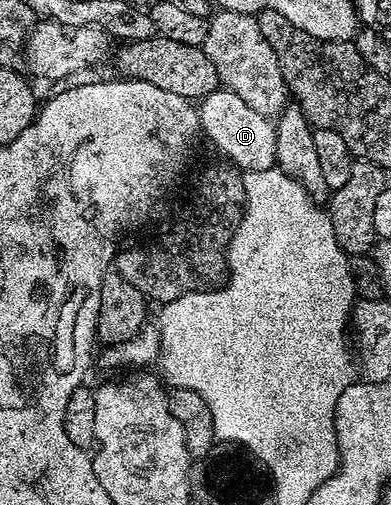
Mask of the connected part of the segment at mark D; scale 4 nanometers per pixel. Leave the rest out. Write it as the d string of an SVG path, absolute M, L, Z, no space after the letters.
M226 90L204 96L202 100L198 101L197 107L202 135L208 136L215 143L216 150L224 152L228 156L226 159L234 167L253 172L276 167L275 125L268 117L257 114L257 110L245 106L245 102L241 102L241 98L237 94Z

